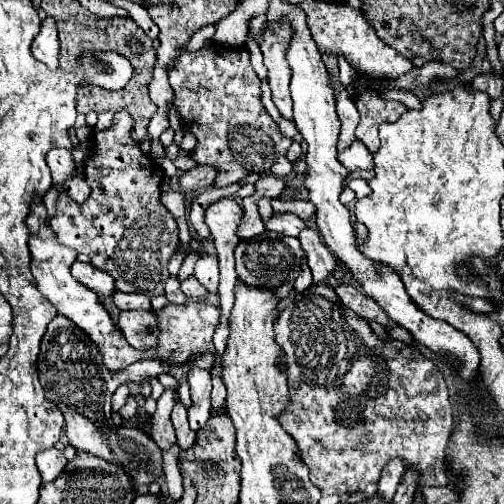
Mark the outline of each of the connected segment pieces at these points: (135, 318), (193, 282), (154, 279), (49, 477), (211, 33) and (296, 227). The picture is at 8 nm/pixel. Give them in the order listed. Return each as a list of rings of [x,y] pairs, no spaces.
[[[121,311],[119,329],[123,331],[127,343],[141,351],[149,351],[159,339],[159,325],[153,311]]]
[[[193,275],[181,283],[181,291],[187,295],[187,299],[197,299],[197,301],[201,301],[201,299],[207,297],[207,289],[205,289]]]
[[[123,109],[123,111],[117,111],[109,129],[103,129],[103,131],[93,129],[89,157],[83,167],[85,181],[91,187],[91,195],[83,205],[59,201],[57,213],[51,219],[51,229],[59,243],[75,249],[77,253],[89,255],[91,263],[97,269],[107,271],[115,279],[115,285],[119,291],[157,297],[157,295],[163,295],[165,281],[169,279],[167,263],[175,251],[179,231],[177,231],[177,223],[173,215],[161,203],[161,183],[165,177],[163,169],[151,159],[151,155],[141,151],[139,143],[131,135],[131,127],[133,127],[133,117],[129,111]]]
[[[57,447],[41,451],[35,459],[37,459],[37,467],[39,467],[39,473],[41,473],[45,483],[57,479],[67,465],[67,459],[63,457],[63,453]]]
[[[207,25],[207,27],[199,29],[199,31],[191,37],[191,41],[187,43],[187,49],[185,49],[185,51],[197,51],[197,49],[205,47],[207,43],[211,43],[213,37],[215,37],[215,31],[217,31],[215,25]]]
[[[275,213],[275,217],[265,223],[267,231],[279,233],[279,235],[293,235],[293,237],[297,237],[305,227],[307,227],[307,223],[303,219],[299,219],[297,215],[291,215],[291,213],[285,213],[285,215]]]

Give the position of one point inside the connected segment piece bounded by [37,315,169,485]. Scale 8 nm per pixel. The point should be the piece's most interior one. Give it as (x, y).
(71, 370)

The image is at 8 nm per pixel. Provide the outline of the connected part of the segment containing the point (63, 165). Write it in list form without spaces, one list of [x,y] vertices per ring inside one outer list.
[[[55,147],[47,153],[47,165],[51,169],[53,183],[63,183],[75,169],[75,161],[71,157],[71,151],[63,149],[63,147]]]

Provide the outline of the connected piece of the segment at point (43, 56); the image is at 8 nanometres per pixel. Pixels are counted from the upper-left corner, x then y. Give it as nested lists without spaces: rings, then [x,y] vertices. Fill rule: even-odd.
[[[47,17],[41,25],[41,33],[35,37],[31,51],[35,55],[35,59],[39,59],[41,63],[45,63],[49,69],[57,69],[59,67],[59,39],[57,39],[57,27],[55,27],[55,19]]]

